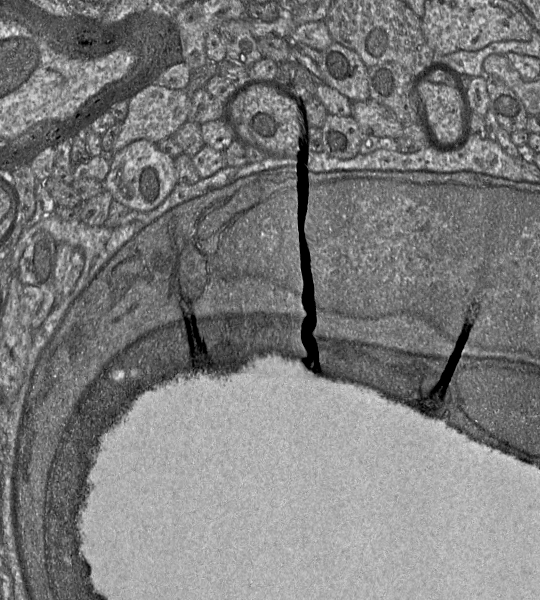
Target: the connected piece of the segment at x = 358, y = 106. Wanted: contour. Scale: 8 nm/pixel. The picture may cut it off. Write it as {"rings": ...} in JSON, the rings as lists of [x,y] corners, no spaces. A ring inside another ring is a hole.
{"rings":[[[372,100],[354,101],[351,116],[358,123],[363,135],[398,139],[404,125],[384,105]]]}

